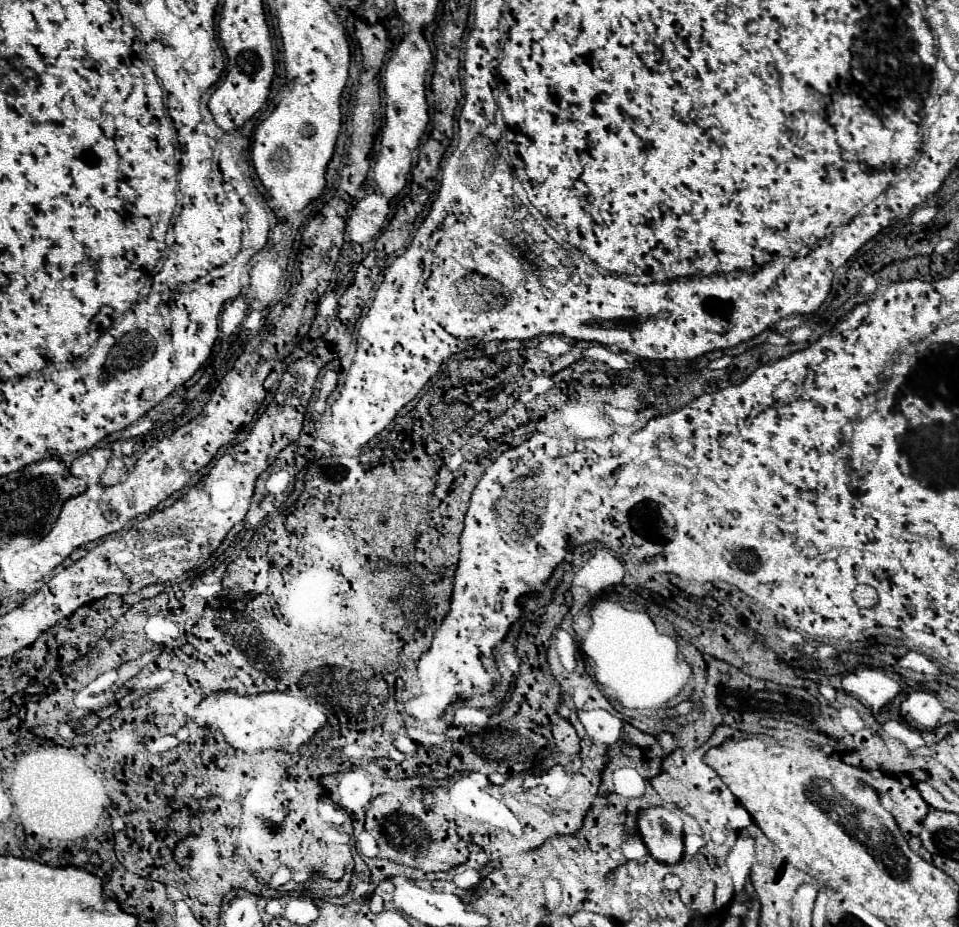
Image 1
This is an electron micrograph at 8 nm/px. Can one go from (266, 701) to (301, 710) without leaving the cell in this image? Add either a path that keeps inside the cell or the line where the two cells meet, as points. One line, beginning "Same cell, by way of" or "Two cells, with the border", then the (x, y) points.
Same cell, by way of (284, 703)

